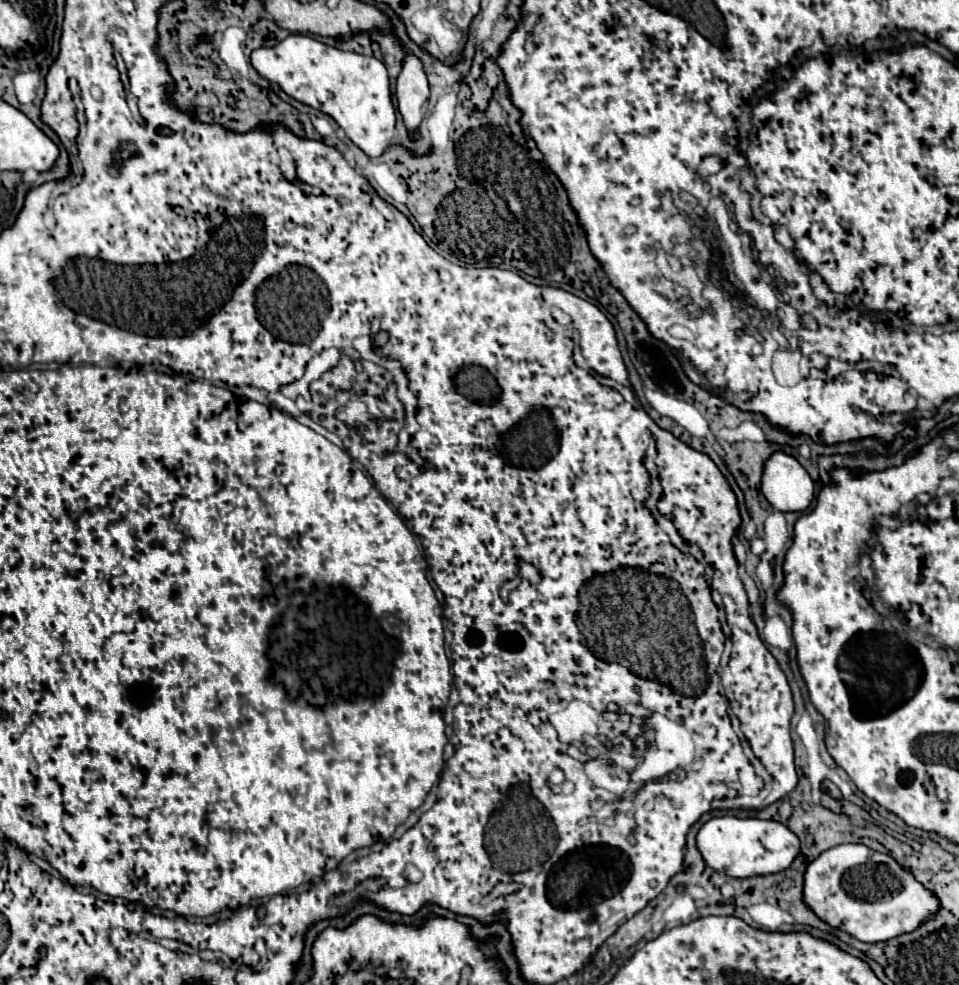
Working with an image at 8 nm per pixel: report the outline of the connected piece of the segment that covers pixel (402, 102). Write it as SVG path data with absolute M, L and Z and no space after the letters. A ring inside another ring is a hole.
M404 50L404 66L402 78L398 78L396 84L396 98L404 124L410 130L416 130L420 126L428 94L428 78L422 68L422 60L416 58L410 50Z

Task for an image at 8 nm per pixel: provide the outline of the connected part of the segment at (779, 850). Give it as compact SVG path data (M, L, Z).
M720 816L710 818L698 832L698 848L710 868L734 878L774 874L786 870L800 854L798 836L776 820Z

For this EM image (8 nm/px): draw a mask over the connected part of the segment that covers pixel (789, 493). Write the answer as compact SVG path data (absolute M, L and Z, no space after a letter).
M774 452L764 464L762 492L780 512L804 512L814 498L814 482L796 458Z

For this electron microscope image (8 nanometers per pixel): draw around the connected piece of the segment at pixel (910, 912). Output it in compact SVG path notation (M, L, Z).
M840 844L822 852L806 870L804 902L830 926L848 932L862 942L882 942L914 932L940 910L940 900L910 870L890 854L870 850L864 844Z

